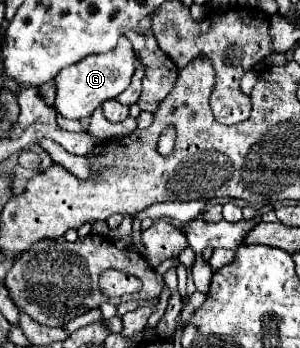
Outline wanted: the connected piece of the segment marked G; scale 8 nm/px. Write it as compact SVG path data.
M121 37L111 51L101 53L101 55L89 55L81 59L79 63L61 69L55 75L57 95L55 95L53 107L57 109L59 115L67 119L89 117L97 105L101 105L107 99L115 99L121 91L129 87L131 77L135 73L135 65L137 65L137 59L135 59L133 47L125 37Z

